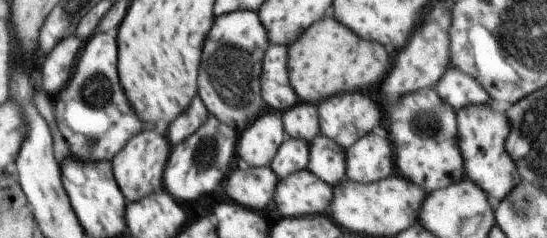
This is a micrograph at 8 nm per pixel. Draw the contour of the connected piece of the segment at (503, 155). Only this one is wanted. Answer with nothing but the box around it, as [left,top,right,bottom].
[457,102,521,203]

